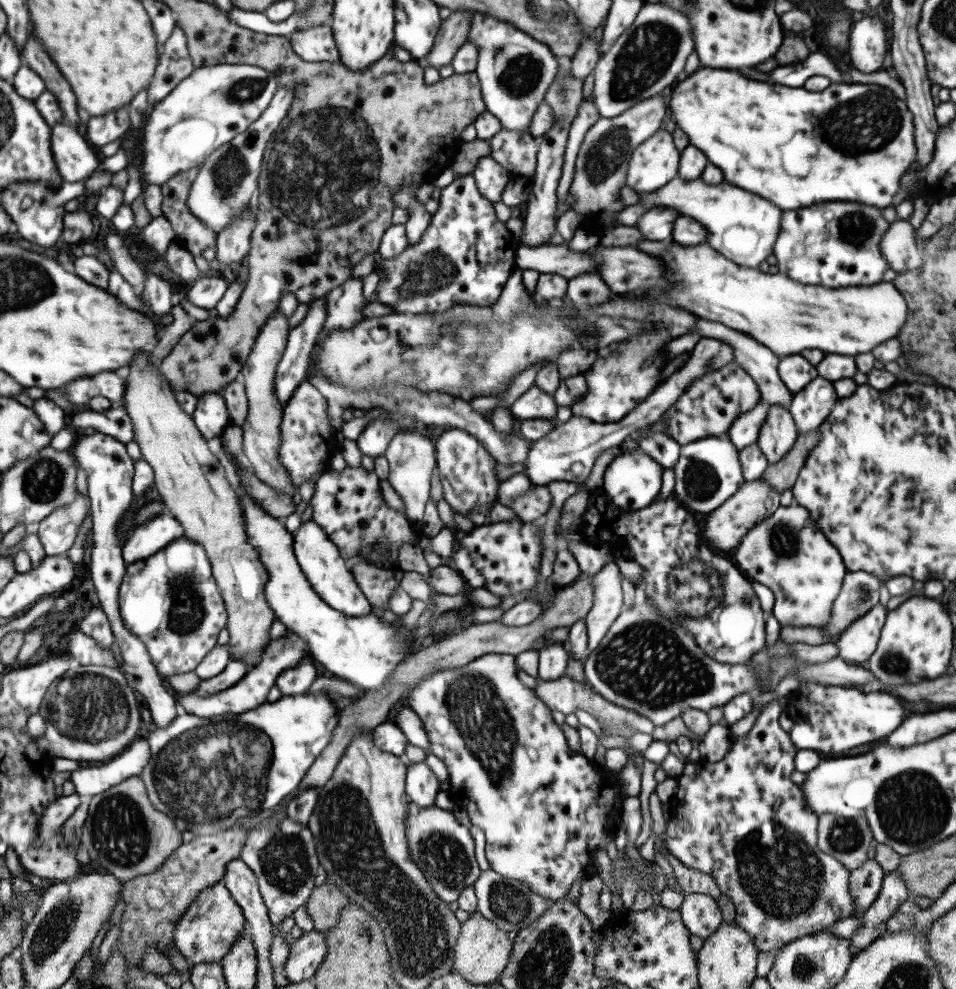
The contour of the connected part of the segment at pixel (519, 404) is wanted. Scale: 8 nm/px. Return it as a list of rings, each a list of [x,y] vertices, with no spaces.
[[[535,384],[520,394],[511,404],[510,412],[517,419],[555,419],[555,404],[552,395],[544,393]]]

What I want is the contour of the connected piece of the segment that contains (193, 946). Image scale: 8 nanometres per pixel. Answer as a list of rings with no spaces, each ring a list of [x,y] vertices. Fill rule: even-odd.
[[[220,880],[204,888],[183,914],[180,914],[172,932],[172,944],[190,966],[207,962],[219,963],[231,945],[246,931],[241,907]]]

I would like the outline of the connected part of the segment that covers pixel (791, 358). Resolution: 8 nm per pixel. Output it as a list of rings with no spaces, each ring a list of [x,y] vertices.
[[[790,354],[779,359],[776,369],[781,382],[792,393],[801,390],[817,377],[816,368],[800,354]]]

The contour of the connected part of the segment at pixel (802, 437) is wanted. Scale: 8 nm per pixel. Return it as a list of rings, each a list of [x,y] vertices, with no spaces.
[[[817,429],[804,433],[798,434],[794,445],[783,455],[783,458],[773,464],[768,464],[763,471],[761,478],[778,493],[791,488],[805,462],[805,457],[819,443],[820,432]]]

